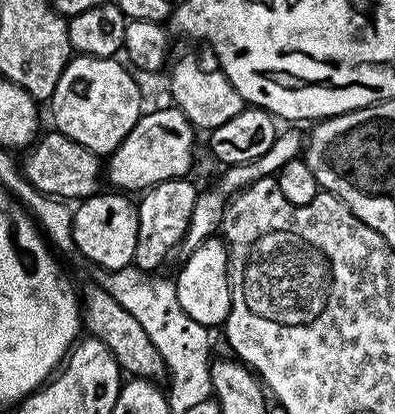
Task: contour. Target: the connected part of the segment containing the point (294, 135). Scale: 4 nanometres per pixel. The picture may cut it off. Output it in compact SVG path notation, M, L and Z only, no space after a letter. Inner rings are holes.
M280 130L275 136L273 145L261 157L257 157L248 163L232 163L226 168L227 171L212 187L207 187L198 192L193 205L193 217L189 217L189 229L185 229L183 240L178 245L177 251L180 256L186 257L194 253L206 239L212 238L223 226L223 214L227 212L227 205L249 185L253 185L259 179L274 176L289 161L300 158L305 147L304 132Z

